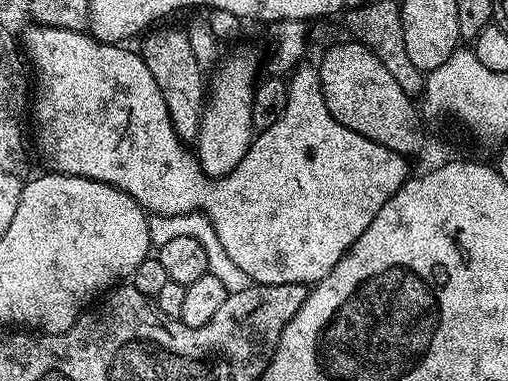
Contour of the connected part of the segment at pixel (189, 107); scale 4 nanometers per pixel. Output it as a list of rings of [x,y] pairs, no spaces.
[[[183,28],[168,29],[165,33],[147,37],[143,38],[142,56],[146,67],[150,67],[150,75],[154,75],[154,83],[158,83],[158,91],[162,91],[162,99],[166,99],[166,111],[170,111],[174,131],[180,141],[195,142],[200,135],[200,120],[204,117],[206,104],[205,70],[198,63],[194,47],[190,47],[190,39]]]

